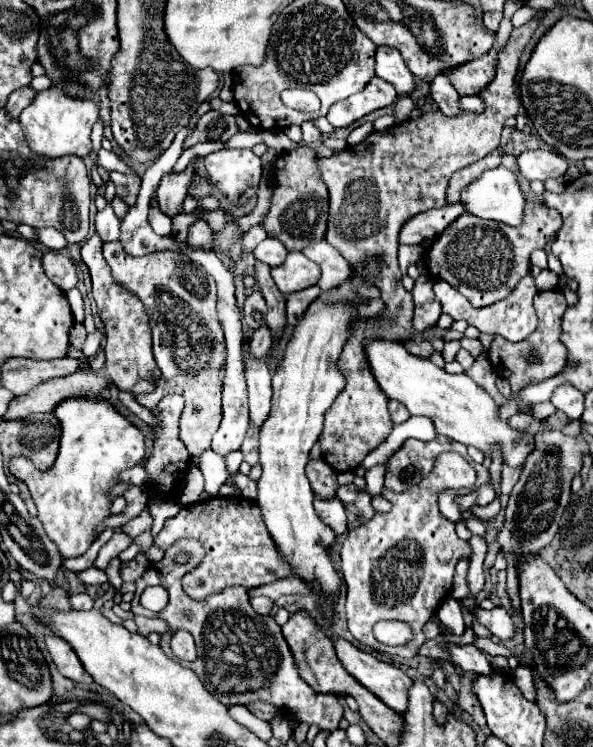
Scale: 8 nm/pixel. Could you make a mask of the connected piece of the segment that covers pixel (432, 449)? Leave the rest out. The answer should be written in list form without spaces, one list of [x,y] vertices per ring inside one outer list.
[[[437,436],[437,438],[431,440],[431,442],[423,442],[423,440],[417,440],[417,438],[405,440],[403,446],[389,458],[387,472],[385,472],[385,488],[387,488],[387,490],[393,490],[393,492],[405,492],[409,486],[415,486],[417,482],[421,482],[421,480],[433,470],[433,464],[435,464],[437,456],[439,456],[443,450],[455,450],[455,452],[459,452],[465,460],[469,460],[469,464],[471,464],[471,466],[475,468],[475,472],[477,472],[477,484],[475,484],[475,488],[479,488],[479,486],[483,486],[483,484],[491,484],[491,474],[489,474],[489,470],[487,470],[483,464],[475,464],[475,462],[467,456],[467,452],[465,452],[467,448],[465,448],[465,446],[461,446],[461,444],[453,442],[453,440],[449,440],[447,436]]]

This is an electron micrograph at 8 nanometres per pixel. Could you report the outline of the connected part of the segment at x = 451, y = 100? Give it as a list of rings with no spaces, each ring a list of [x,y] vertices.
[[[435,76],[431,82],[429,82],[429,98],[439,106],[439,110],[447,116],[453,116],[459,112],[459,106],[457,106],[457,100],[459,100],[459,94],[457,90],[449,84],[449,80],[445,76]]]

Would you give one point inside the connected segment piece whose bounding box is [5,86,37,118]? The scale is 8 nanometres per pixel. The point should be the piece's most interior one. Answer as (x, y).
(23, 97)

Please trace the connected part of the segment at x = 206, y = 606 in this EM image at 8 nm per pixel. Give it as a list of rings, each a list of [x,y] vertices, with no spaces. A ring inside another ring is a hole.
[[[179,540],[173,544],[173,548],[167,550],[165,558],[161,562],[155,562],[149,566],[149,570],[137,580],[137,592],[131,602],[131,610],[135,614],[151,616],[149,610],[145,610],[139,604],[139,596],[147,586],[163,586],[169,592],[169,604],[161,616],[169,622],[171,630],[161,636],[159,646],[163,652],[173,658],[171,654],[171,636],[175,630],[189,630],[197,644],[197,662],[187,664],[191,670],[199,676],[203,686],[225,706],[241,704],[247,706],[251,702],[269,702],[275,708],[287,708],[289,714],[293,714],[299,722],[305,722],[309,726],[319,726],[319,730],[335,730],[339,726],[339,720],[343,716],[343,706],[335,694],[321,694],[315,692],[301,676],[297,662],[293,658],[293,652],[283,638],[283,632],[279,624],[271,616],[259,616],[253,612],[247,596],[247,588],[225,588],[225,592],[219,592],[217,596],[207,596],[205,600],[193,600],[189,598],[181,588],[181,576],[189,570],[189,562],[185,566],[179,566],[173,560],[173,554],[185,552],[189,558],[203,556],[199,550],[201,544],[197,540]],[[183,612],[191,614],[193,618],[185,618]]]

